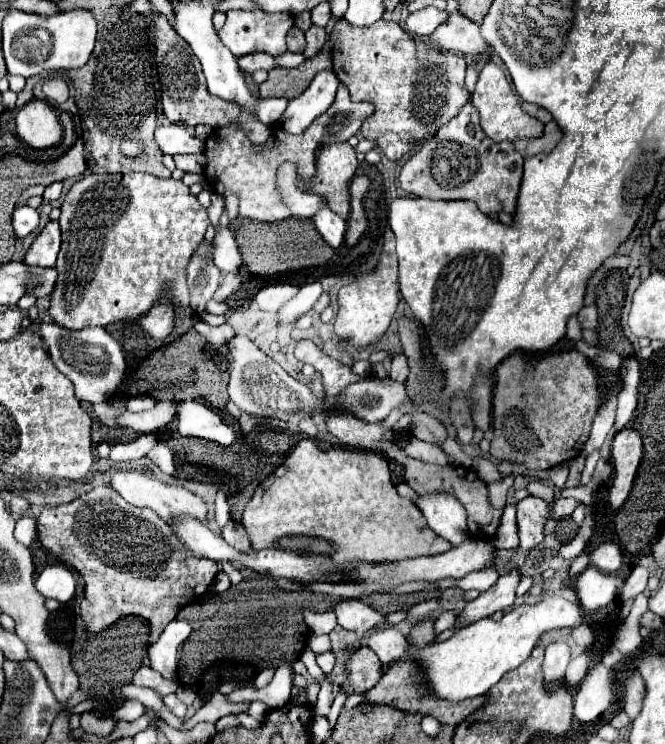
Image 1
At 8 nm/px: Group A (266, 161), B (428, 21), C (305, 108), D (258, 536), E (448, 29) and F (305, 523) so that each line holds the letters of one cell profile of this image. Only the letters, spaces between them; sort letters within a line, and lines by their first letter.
A
B
C
D F
E

